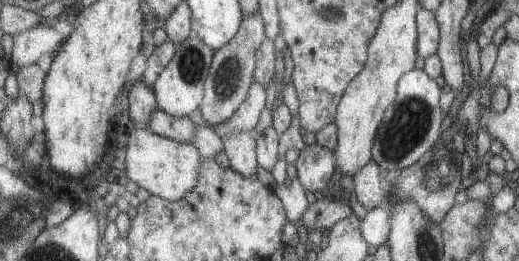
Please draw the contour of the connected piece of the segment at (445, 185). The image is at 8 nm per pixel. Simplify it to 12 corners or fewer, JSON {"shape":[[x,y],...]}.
{"shape":[[439,141],[388,184],[440,225],[462,189],[461,158]]}

